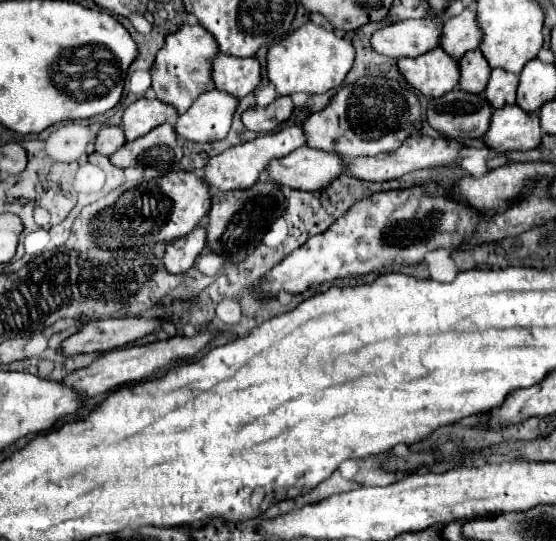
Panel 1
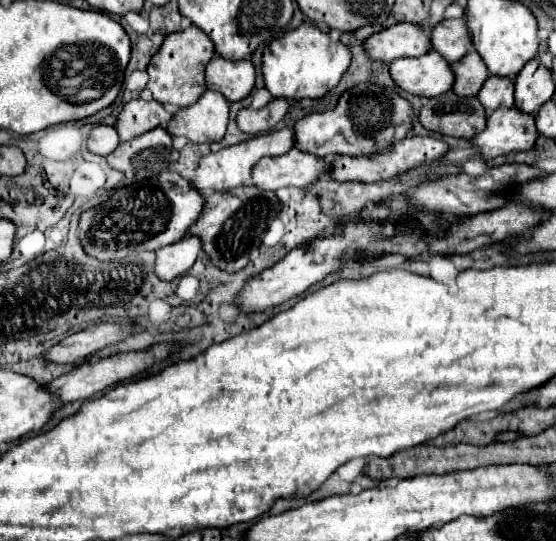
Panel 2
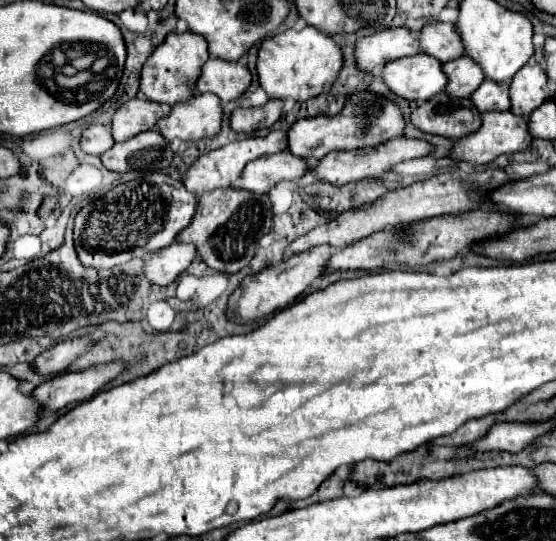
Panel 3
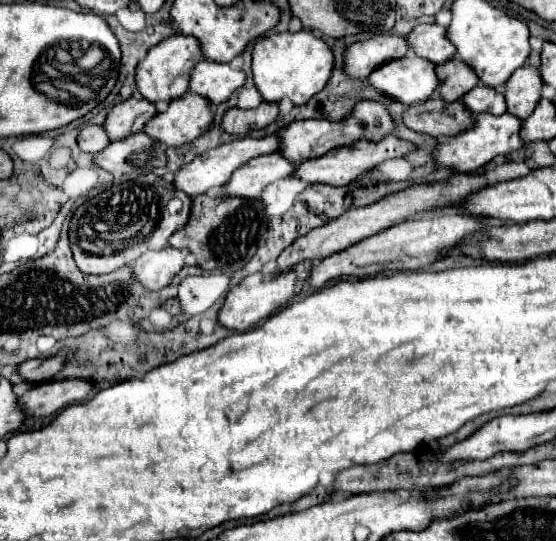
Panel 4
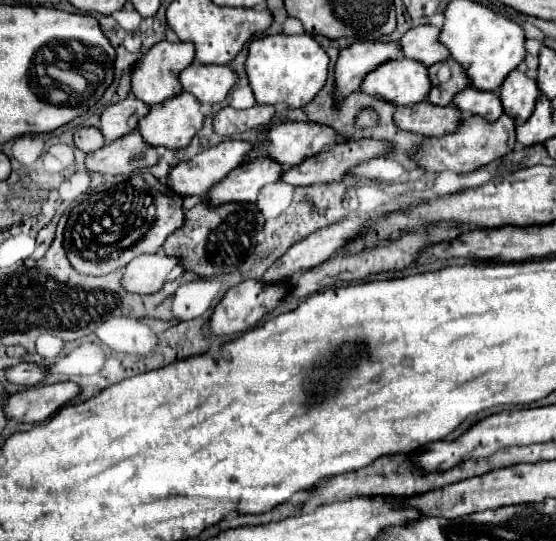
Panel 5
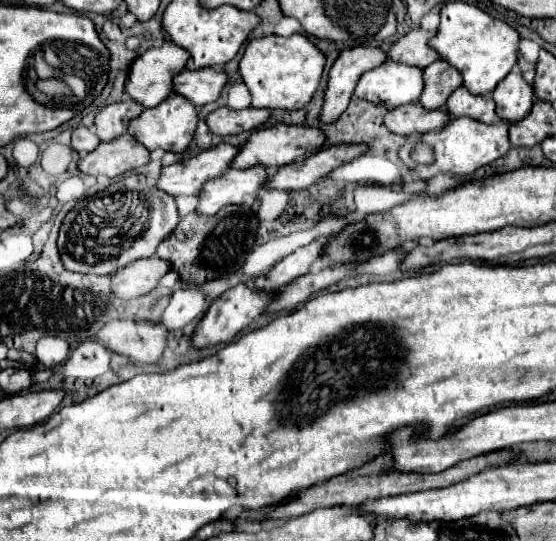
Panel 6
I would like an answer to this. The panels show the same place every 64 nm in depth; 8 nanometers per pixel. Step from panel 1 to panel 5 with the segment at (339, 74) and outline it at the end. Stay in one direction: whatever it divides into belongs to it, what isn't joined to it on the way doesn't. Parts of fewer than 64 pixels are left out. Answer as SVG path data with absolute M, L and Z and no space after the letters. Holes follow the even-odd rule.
M270 34L252 40L248 48L246 72L258 104L286 102L292 108L306 106L326 84L330 58L310 34Z

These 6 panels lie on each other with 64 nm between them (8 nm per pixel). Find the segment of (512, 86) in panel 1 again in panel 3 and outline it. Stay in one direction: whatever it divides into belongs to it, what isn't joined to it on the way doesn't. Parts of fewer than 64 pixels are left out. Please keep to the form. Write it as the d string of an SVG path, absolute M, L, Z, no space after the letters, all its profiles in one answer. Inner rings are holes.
M488 78L480 84L480 88L470 98L480 112L510 110L508 86L506 84L492 84L492 80L488 80Z

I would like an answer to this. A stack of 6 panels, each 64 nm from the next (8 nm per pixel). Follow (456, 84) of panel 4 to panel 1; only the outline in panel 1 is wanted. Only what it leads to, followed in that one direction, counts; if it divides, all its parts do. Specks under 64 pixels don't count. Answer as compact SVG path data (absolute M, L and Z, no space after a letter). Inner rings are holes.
M470 50L460 58L460 88L472 94L484 92L490 76L490 64L480 50Z

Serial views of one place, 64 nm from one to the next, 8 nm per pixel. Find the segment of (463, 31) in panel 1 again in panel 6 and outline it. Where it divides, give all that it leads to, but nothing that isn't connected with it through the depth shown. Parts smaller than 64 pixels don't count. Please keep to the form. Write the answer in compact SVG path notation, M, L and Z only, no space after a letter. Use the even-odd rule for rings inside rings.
M424 28L410 30L398 42L392 44L392 48L388 50L388 58L394 62L404 62L404 64L412 64L418 68L426 68L428 64L440 60L436 52L428 48L428 40L434 34L436 30L424 30Z

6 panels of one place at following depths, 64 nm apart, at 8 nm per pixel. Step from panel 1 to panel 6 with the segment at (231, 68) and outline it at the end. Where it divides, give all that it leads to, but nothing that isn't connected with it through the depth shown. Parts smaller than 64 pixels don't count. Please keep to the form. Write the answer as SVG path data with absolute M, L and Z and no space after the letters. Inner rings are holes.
M184 68L174 78L174 90L192 100L192 104L196 106L218 100L226 84L228 84L228 74L224 70L218 72L214 68L200 68L200 70Z

